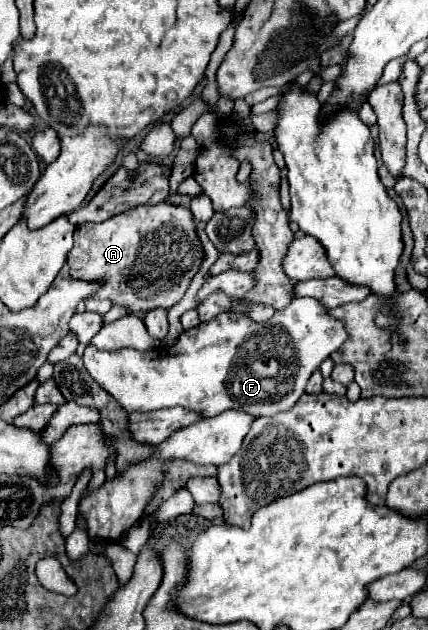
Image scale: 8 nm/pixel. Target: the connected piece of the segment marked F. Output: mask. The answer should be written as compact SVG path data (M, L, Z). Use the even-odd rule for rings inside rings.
M295 298L287 308L277 310L265 324L249 320L245 314L223 312L213 320L199 324L197 328L185 330L169 348L157 348L149 352L137 352L123 348L117 352L97 352L87 346L83 354L85 368L89 374L127 410L127 412L151 412L159 408L193 408L205 418L217 416L225 410L245 410L253 416L275 416L277 412L289 410L299 396L305 392L309 376L319 364L329 358L347 340L345 322L331 316L329 310L315 298Z

